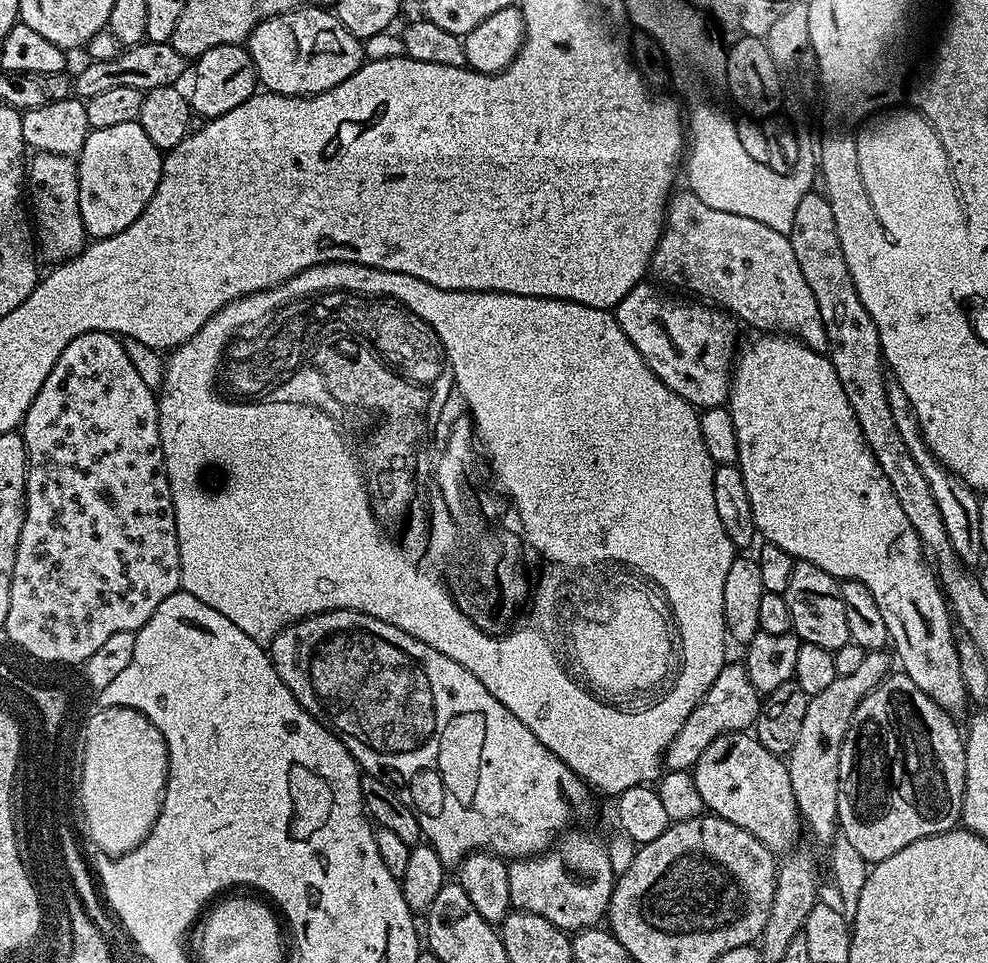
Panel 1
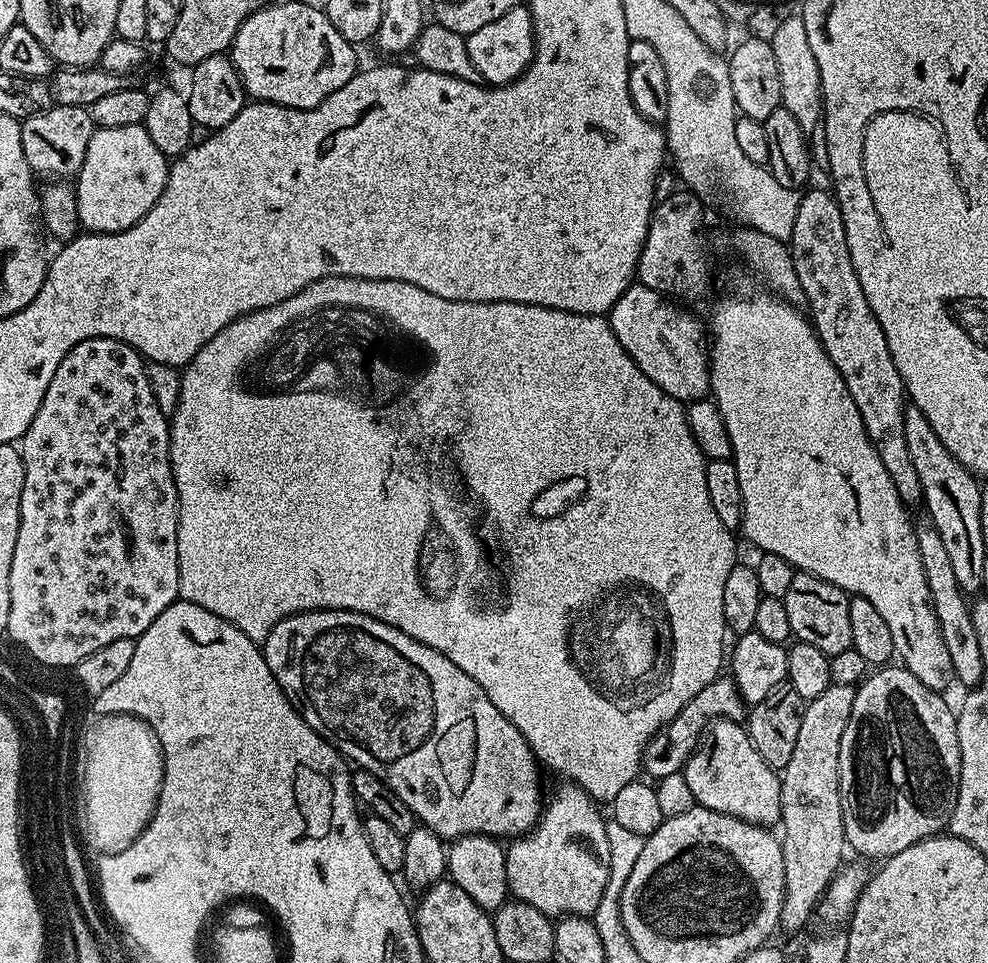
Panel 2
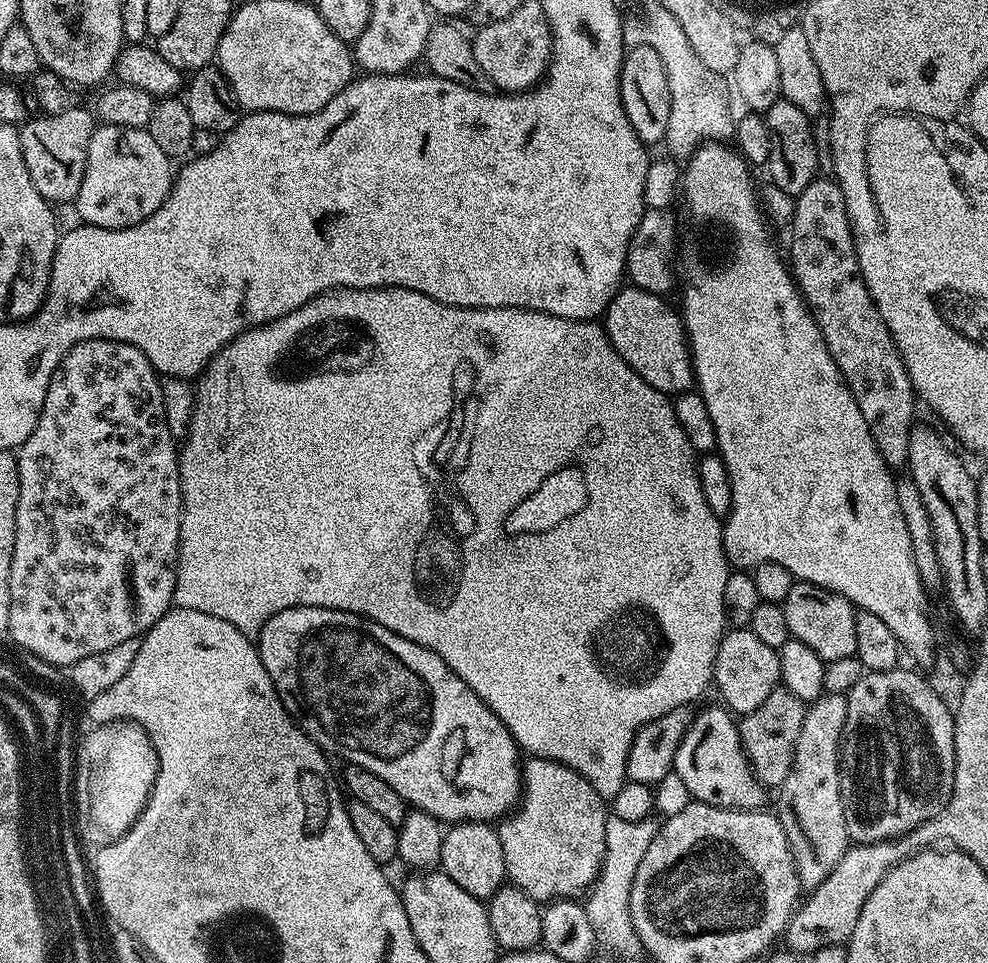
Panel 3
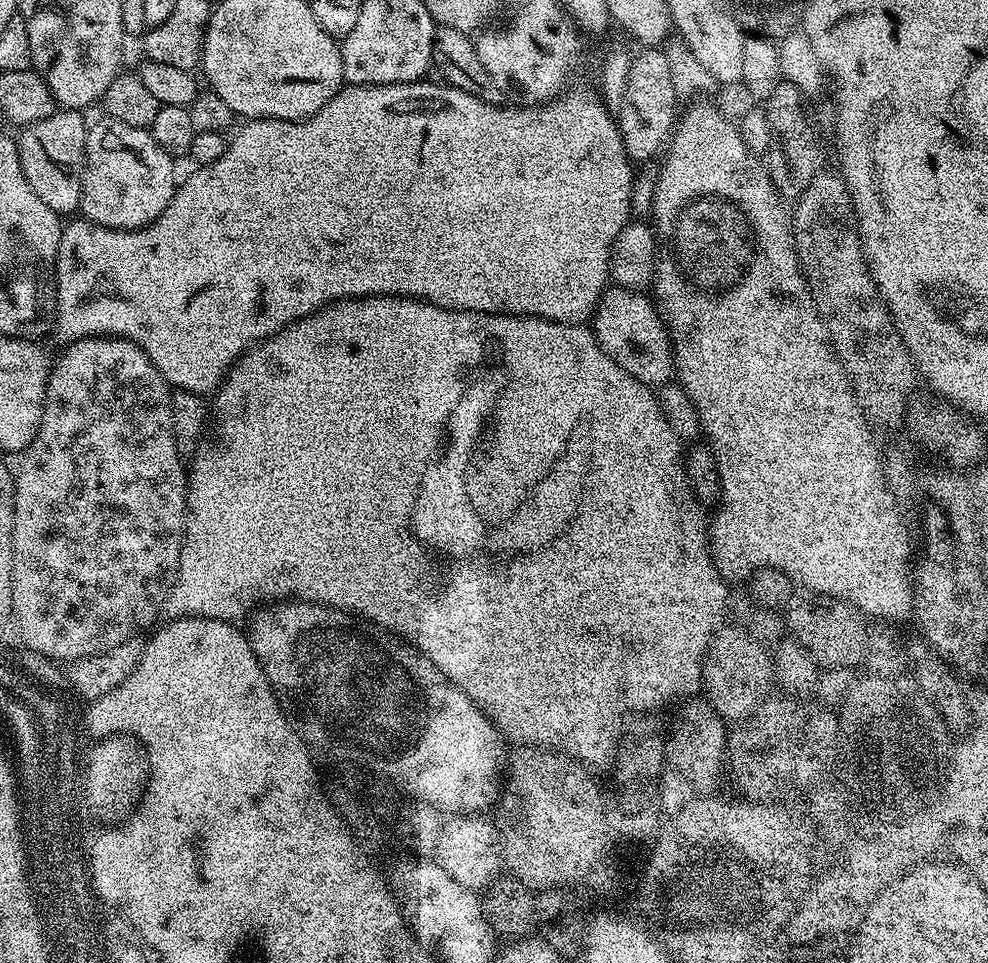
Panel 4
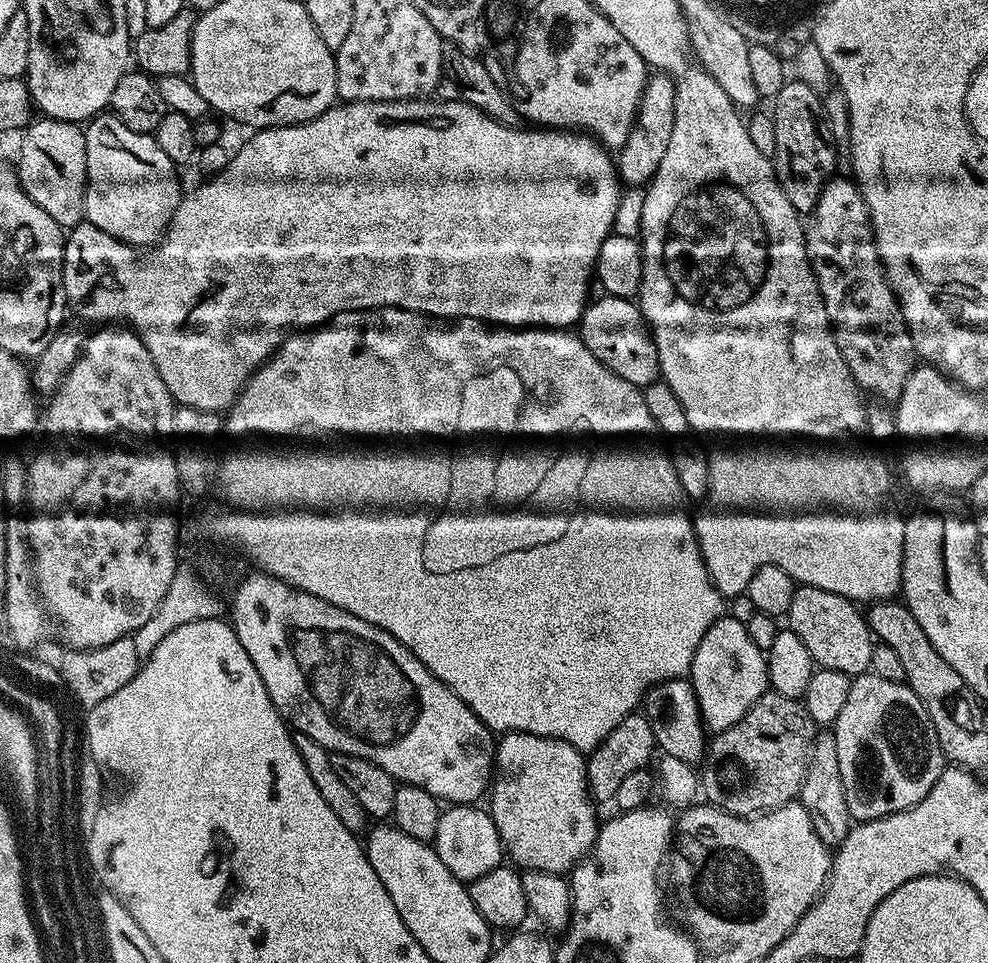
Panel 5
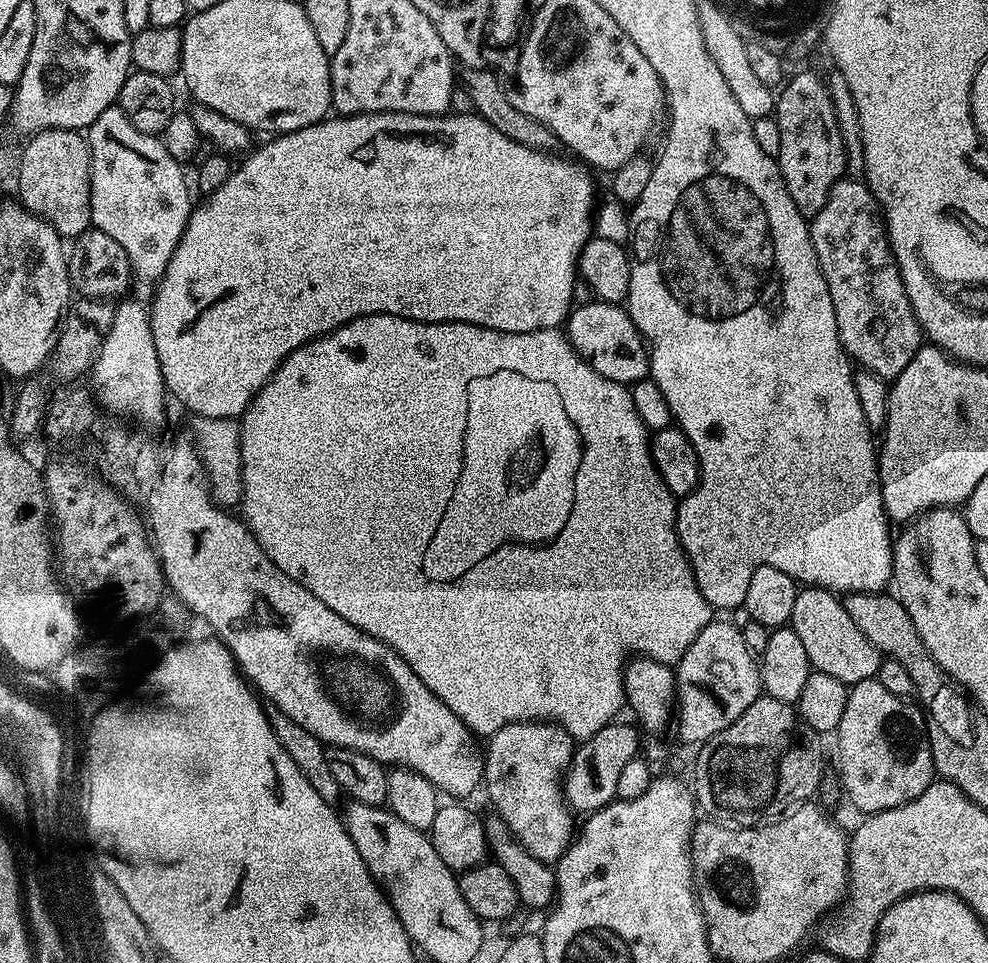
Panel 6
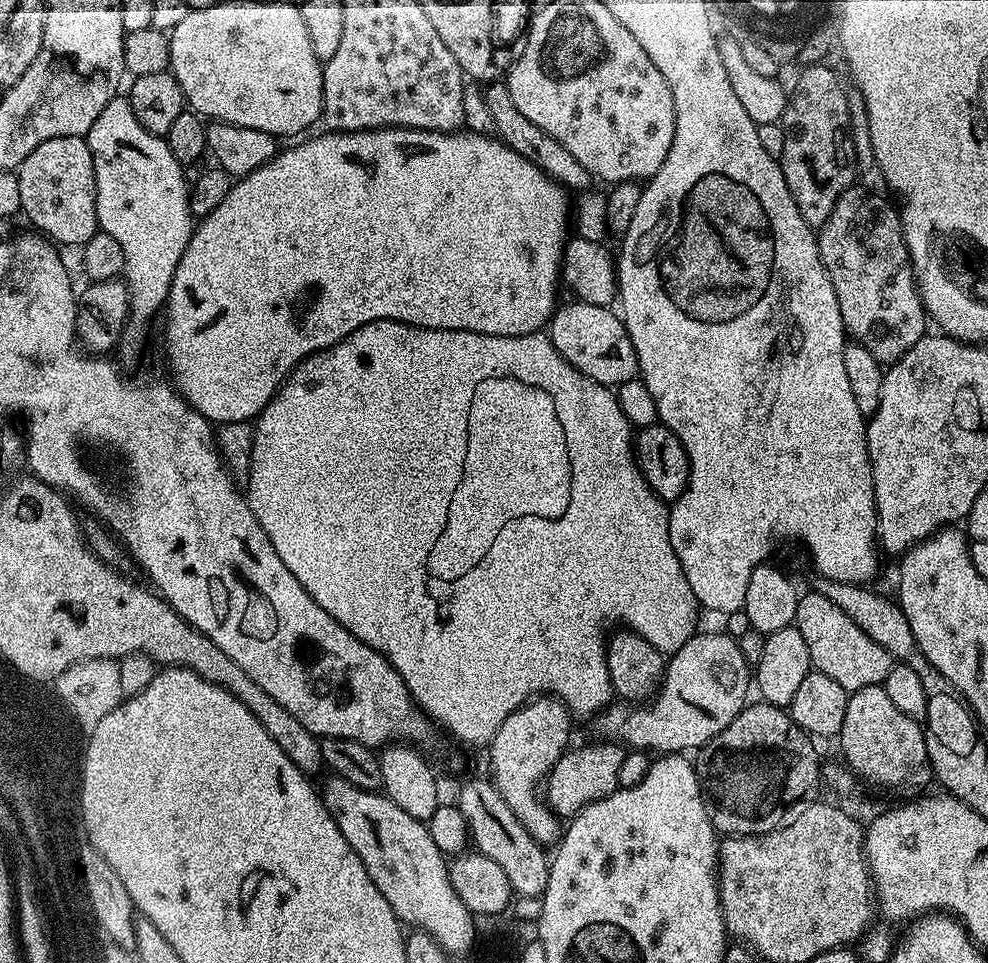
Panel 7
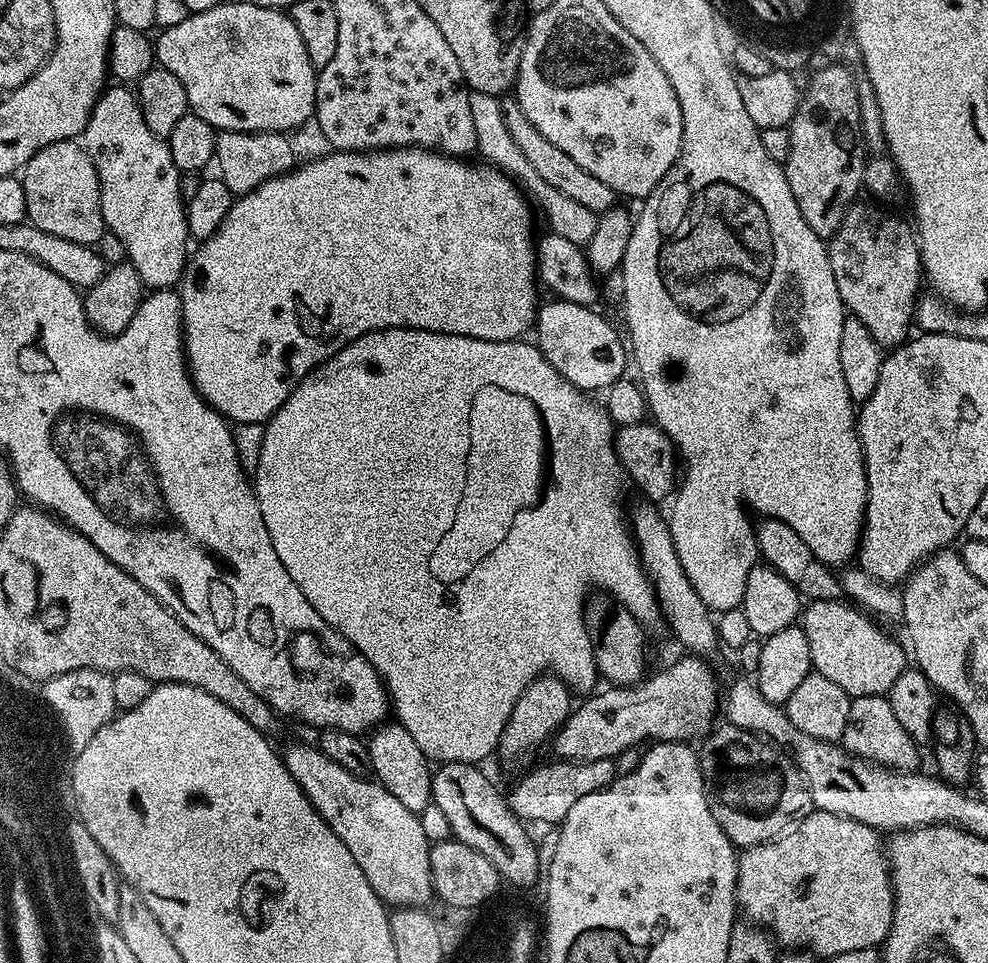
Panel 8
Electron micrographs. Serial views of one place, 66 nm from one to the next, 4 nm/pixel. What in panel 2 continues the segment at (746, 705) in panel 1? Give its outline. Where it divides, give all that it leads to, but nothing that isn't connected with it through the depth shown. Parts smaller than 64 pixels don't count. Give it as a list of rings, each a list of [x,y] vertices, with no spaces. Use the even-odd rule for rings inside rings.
[[[721,674],[717,676],[714,682],[710,682],[710,686],[702,686],[702,690],[698,690],[698,694],[694,694],[694,698],[690,698],[690,702],[686,702],[686,706],[682,706],[682,710],[678,710],[678,714],[674,714],[670,723],[665,724],[663,728],[652,735],[650,742],[644,747],[643,771],[649,772],[653,781],[680,772],[692,751],[695,750],[700,737],[715,720],[740,722],[745,719],[745,716],[744,699],[740,697],[740,691],[736,689],[731,675]]]

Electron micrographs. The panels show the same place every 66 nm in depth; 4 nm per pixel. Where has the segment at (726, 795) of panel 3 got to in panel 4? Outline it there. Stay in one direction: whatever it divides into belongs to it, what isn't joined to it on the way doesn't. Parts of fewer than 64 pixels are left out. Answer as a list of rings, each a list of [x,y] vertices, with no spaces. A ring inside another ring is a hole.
[[[700,694],[685,699],[680,706],[680,713],[676,716],[676,725],[673,728],[671,725],[666,732],[664,759],[667,767],[681,772],[692,783],[693,789],[712,790],[712,787],[720,780],[720,772],[722,776],[726,768],[726,745],[729,733],[729,729],[726,727],[726,721],[717,714],[712,703]]]

